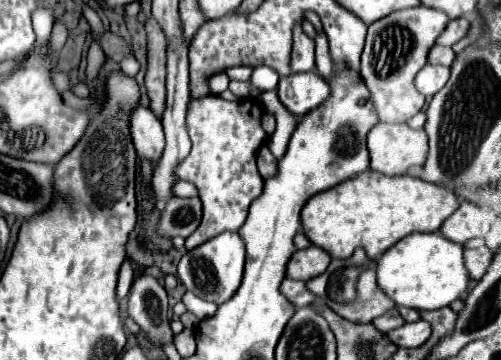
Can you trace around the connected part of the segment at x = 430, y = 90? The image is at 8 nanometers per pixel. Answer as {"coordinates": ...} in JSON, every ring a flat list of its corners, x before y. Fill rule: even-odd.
{"coordinates":[[424,65,422,71,418,71,416,75,416,87,422,95,426,97,432,97,436,95,448,81,450,77,450,67,444,67,444,65]]}

